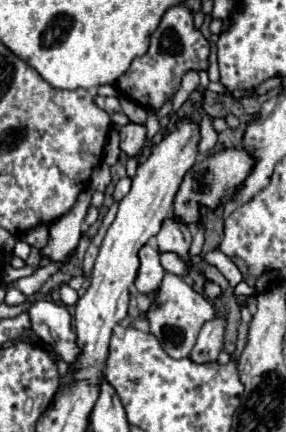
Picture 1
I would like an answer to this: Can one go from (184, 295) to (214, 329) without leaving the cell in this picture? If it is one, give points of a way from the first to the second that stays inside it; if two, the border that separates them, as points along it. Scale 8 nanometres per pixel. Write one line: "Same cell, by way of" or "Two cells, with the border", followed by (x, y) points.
Two cells, with the border (190, 357), (191, 352), (195, 347), (199, 332), (203, 327), (203, 324), (206, 324), (209, 320), (212, 320), (217, 314)

